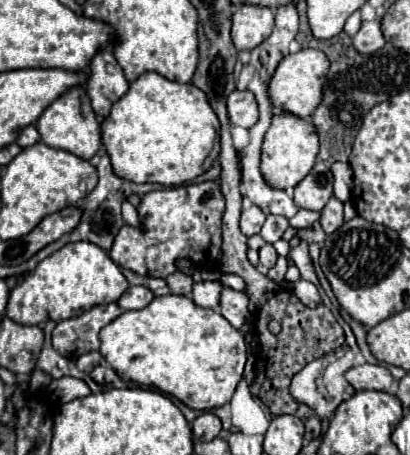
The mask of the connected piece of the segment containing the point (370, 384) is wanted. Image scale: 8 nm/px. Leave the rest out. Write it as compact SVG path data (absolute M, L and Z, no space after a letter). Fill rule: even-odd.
M364 363L360 367L352 367L346 371L346 381L354 389L374 389L374 391L390 391L392 375L384 365Z

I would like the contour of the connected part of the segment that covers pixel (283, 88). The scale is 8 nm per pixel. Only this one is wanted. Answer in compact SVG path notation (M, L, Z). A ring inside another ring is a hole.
M302 49L298 53L286 55L280 61L280 65L270 81L268 95L270 95L272 105L280 107L282 111L288 111L296 117L308 119L314 113L314 109L318 107L318 103L322 101L322 87L326 83L328 67L330 67L330 61L326 59L326 53L322 53L318 49Z

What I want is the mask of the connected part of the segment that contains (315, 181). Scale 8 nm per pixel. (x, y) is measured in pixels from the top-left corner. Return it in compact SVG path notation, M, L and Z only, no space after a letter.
M316 161L312 171L294 187L294 201L302 209L320 211L332 197L332 173L324 161Z

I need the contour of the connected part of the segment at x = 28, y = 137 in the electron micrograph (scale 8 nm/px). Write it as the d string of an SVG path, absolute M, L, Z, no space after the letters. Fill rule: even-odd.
M28 125L28 127L24 127L24 129L20 131L16 143L18 143L20 147L30 147L30 145L34 145L34 143L38 143L38 141L40 141L38 129L36 129L34 125Z

